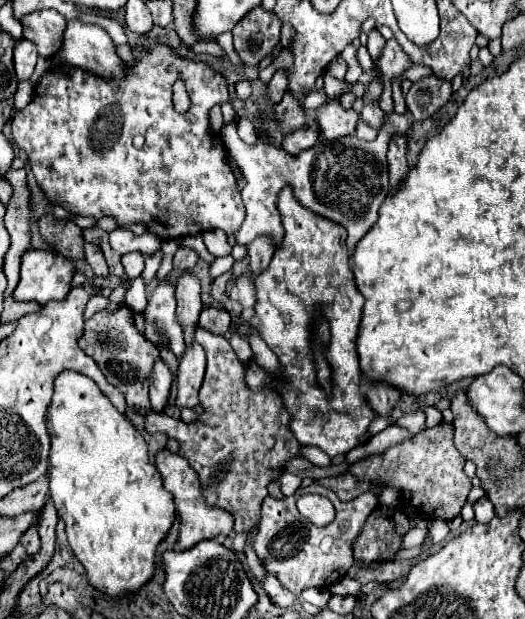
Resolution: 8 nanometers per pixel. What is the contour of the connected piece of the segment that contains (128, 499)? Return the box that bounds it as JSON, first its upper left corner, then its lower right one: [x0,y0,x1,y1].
[46,371,176,597]

